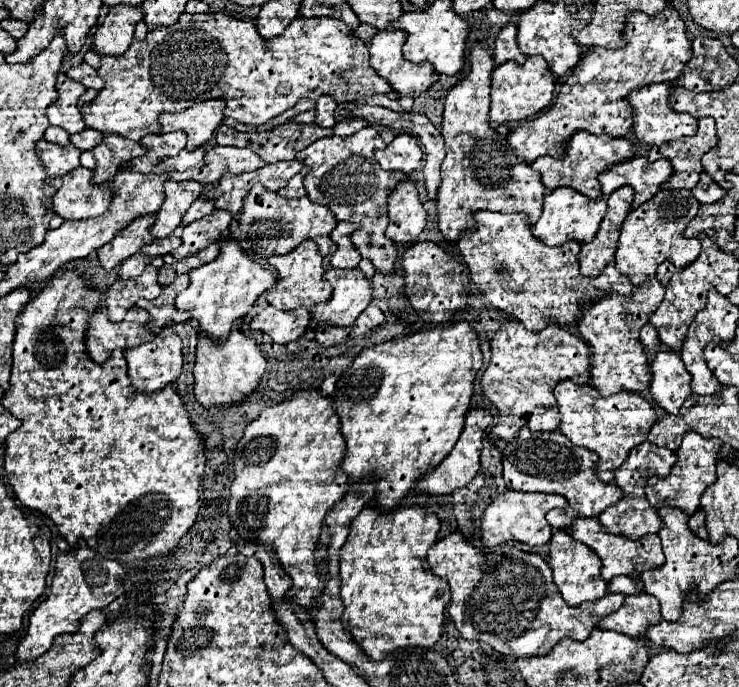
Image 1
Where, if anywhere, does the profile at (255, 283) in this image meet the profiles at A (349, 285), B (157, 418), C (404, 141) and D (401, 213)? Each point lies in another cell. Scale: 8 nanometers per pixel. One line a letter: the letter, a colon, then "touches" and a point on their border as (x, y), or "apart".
A: apart
B: apart
C: apart
D: apart

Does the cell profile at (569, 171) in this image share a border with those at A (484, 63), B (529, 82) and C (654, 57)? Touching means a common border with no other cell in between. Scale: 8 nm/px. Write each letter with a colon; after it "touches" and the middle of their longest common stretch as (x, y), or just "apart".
A: touches (539, 177)
B: apart
C: touches (570, 138)

